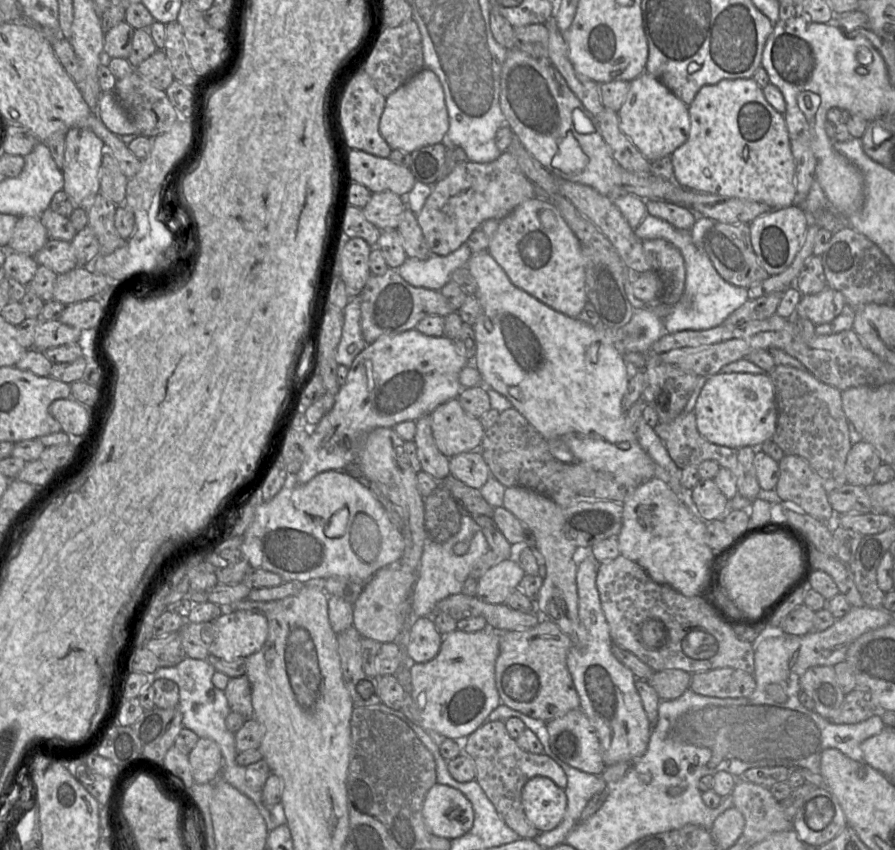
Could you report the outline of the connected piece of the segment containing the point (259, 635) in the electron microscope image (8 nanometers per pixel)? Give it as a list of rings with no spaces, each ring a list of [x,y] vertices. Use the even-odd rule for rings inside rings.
[[[224,609],[213,622],[216,638],[210,655],[226,661],[247,658],[259,651],[268,635],[268,621],[261,613]]]

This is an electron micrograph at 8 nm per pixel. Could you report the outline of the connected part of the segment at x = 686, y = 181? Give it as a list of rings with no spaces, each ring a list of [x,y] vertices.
[[[753,78],[724,79],[714,85],[704,85],[696,94],[693,102],[688,106],[690,116],[690,132],[687,141],[678,147],[671,155],[674,171],[674,181],[685,189],[711,193],[726,197],[735,197],[744,200],[767,204],[771,210],[787,208],[797,201],[795,185],[795,161],[791,151],[790,137],[784,114],[775,110],[764,97],[763,89]]]

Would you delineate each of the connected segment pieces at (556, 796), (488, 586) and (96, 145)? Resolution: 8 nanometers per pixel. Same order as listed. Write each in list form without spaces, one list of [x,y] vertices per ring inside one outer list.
[[[549,777],[529,779],[522,789],[521,798],[527,819],[539,832],[550,831],[562,821],[567,796],[565,790]]]
[[[501,560],[477,580],[475,596],[489,604],[505,603],[524,575],[525,572],[517,561]]]
[[[71,128],[65,137],[64,164],[62,167],[63,190],[76,207],[85,206],[100,193],[100,167],[106,146],[89,128]]]

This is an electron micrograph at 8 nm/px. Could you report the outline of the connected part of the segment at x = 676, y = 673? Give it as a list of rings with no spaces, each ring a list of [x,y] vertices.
[[[681,669],[655,671],[647,682],[661,700],[673,700],[690,689],[691,674]]]

